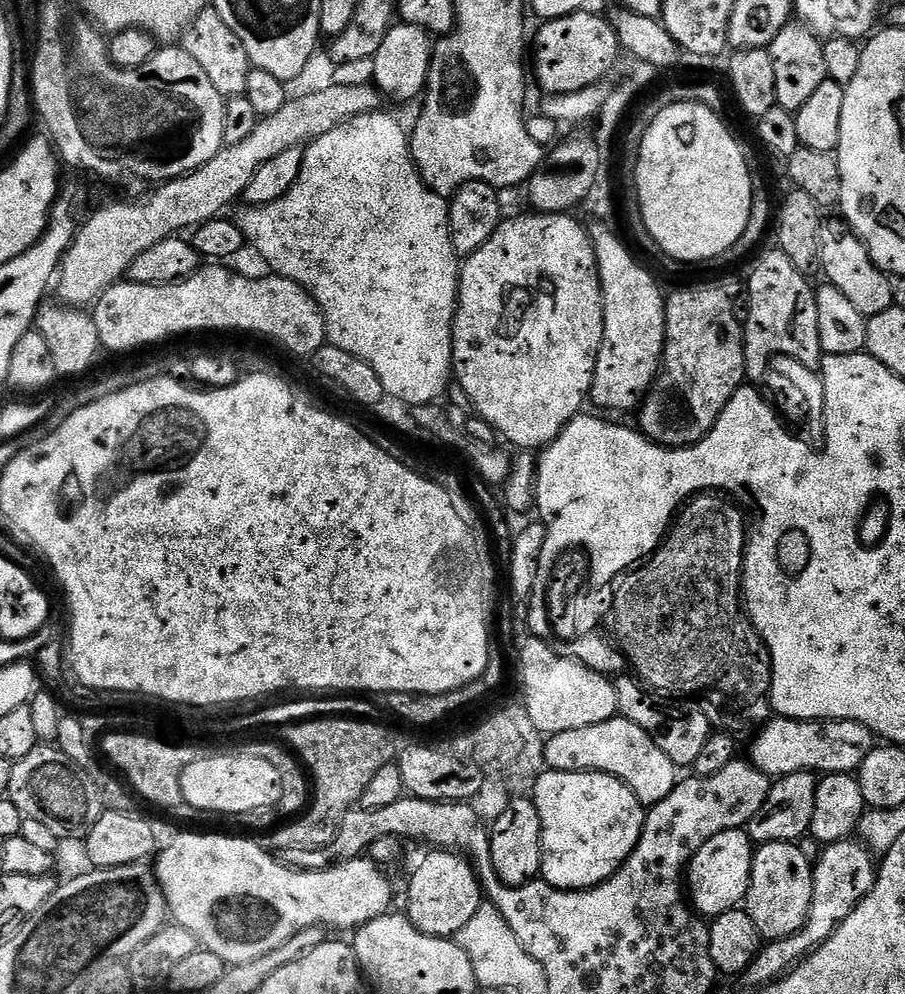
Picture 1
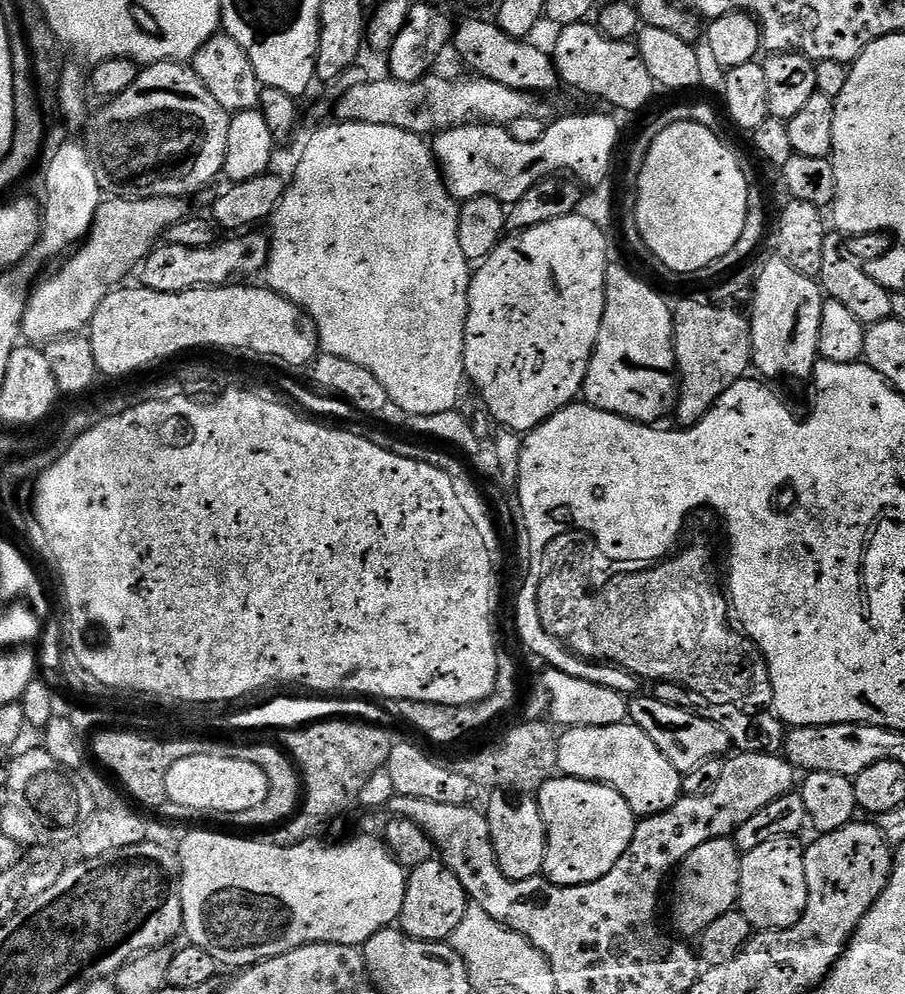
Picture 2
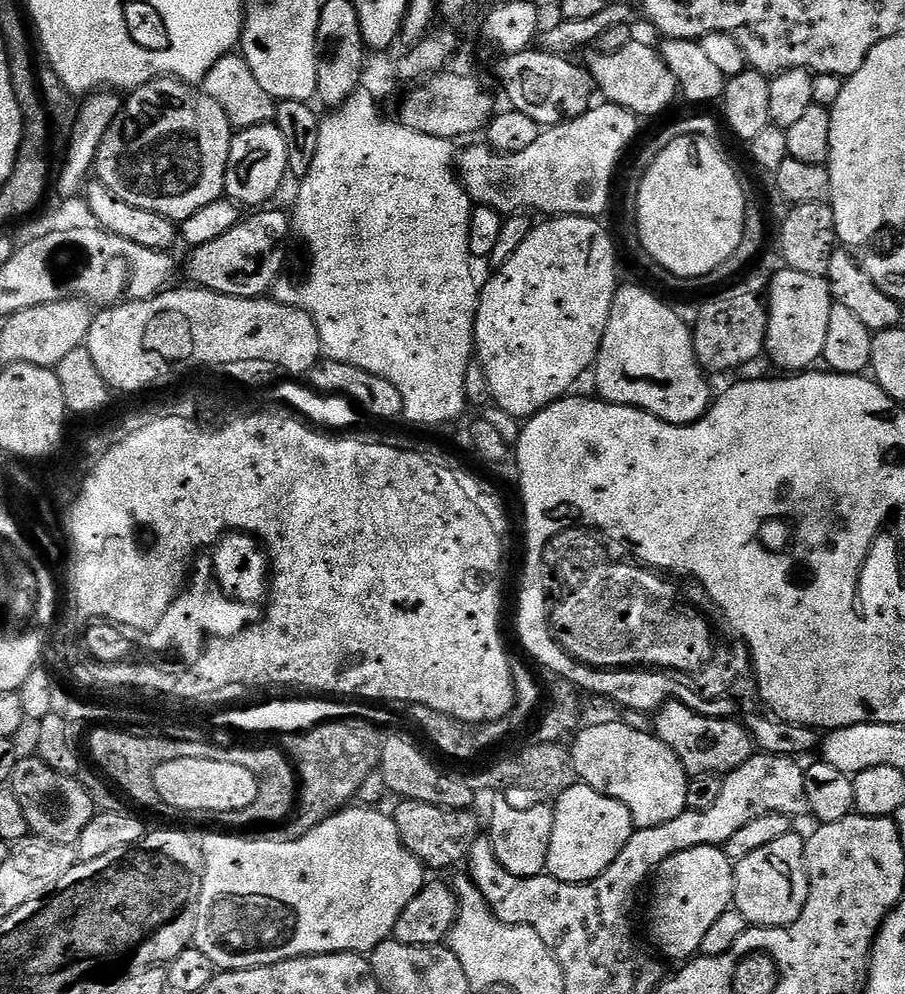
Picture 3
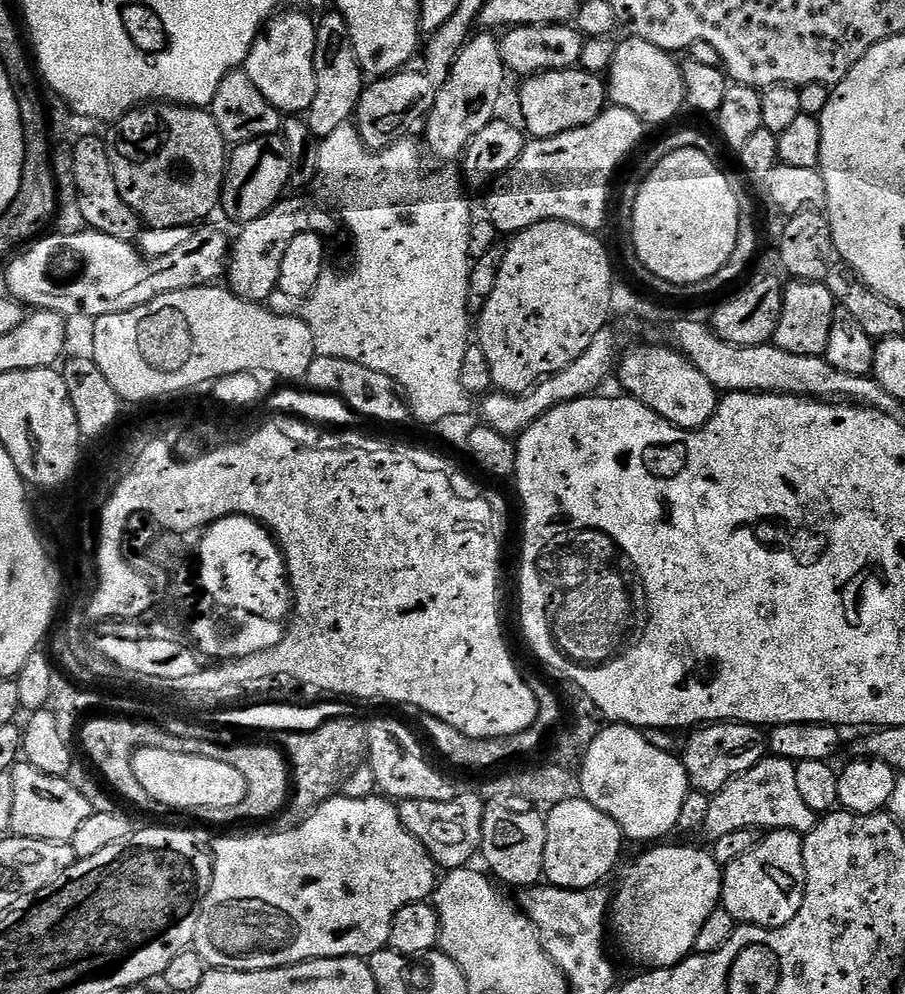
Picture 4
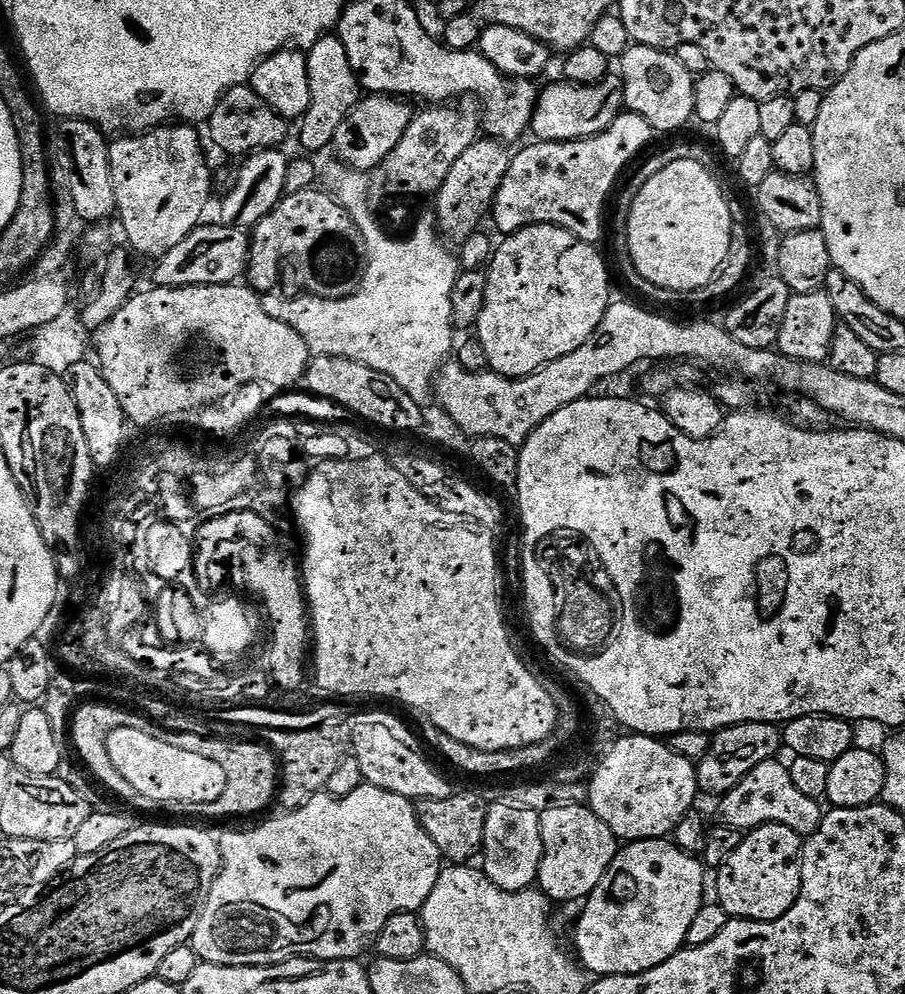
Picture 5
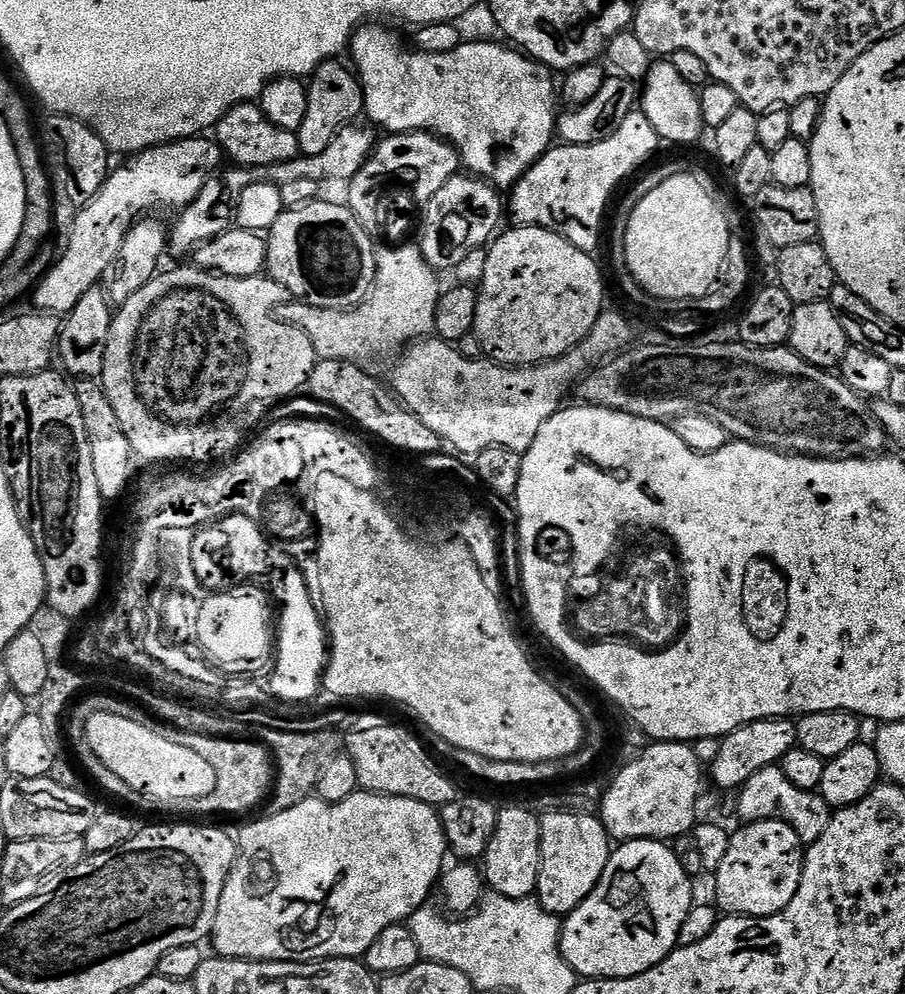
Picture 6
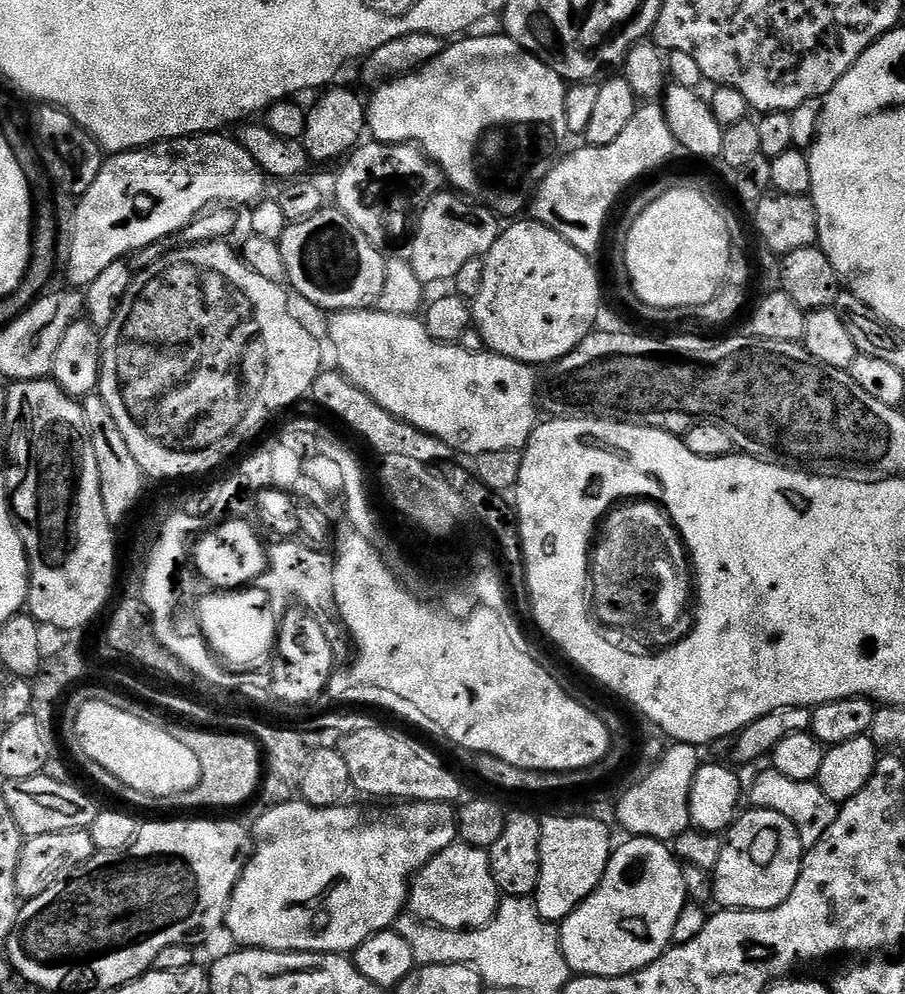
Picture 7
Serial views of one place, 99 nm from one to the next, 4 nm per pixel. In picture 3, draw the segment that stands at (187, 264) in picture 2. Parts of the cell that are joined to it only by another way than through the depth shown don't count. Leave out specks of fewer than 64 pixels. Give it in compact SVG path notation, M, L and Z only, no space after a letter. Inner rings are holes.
M268 210L245 215L226 234L214 238L214 242L195 245L188 260L187 283L234 298L267 297L283 273L280 271L284 268L284 243L290 240L290 216L287 211L264 211Z

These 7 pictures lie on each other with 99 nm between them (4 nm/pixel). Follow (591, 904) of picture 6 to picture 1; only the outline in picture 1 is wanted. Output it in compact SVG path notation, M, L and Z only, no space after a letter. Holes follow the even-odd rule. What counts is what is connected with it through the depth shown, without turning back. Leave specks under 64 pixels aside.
M735 828L714 834L686 869L686 892L690 904L701 917L715 918L726 914L726 910L739 908L748 896L752 853L754 845L744 828Z

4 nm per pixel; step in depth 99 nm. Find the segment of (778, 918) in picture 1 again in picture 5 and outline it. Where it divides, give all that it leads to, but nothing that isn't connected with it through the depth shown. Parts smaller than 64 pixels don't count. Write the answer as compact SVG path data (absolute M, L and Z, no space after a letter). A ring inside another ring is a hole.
M767 824L754 828L741 839L738 850L731 852L726 862L715 873L715 899L726 910L729 918L738 920L777 920L782 918L800 897L800 857L802 837L785 824Z

